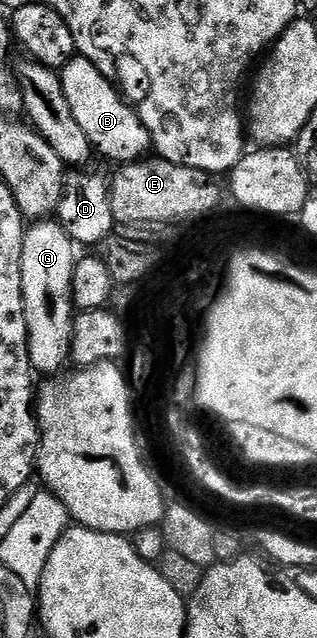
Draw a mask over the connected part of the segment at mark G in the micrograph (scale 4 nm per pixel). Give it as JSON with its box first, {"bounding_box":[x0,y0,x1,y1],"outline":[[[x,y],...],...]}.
{"bounding_box":[22,219,78,374],"outline":[[[55,219],[33,223],[24,233],[22,246],[22,298],[28,327],[28,357],[37,373],[56,374],[70,360],[71,328],[74,319],[72,275],[78,259],[66,230]]]}

